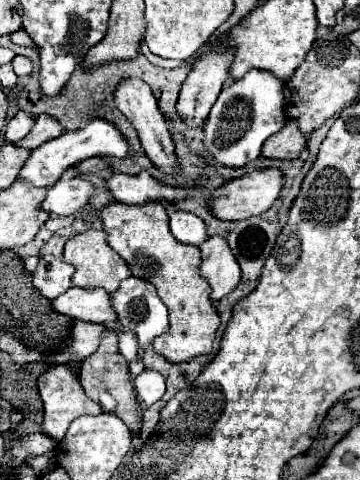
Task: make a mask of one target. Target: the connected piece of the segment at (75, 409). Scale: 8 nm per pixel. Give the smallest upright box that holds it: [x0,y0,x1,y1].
[38,365,102,443]

